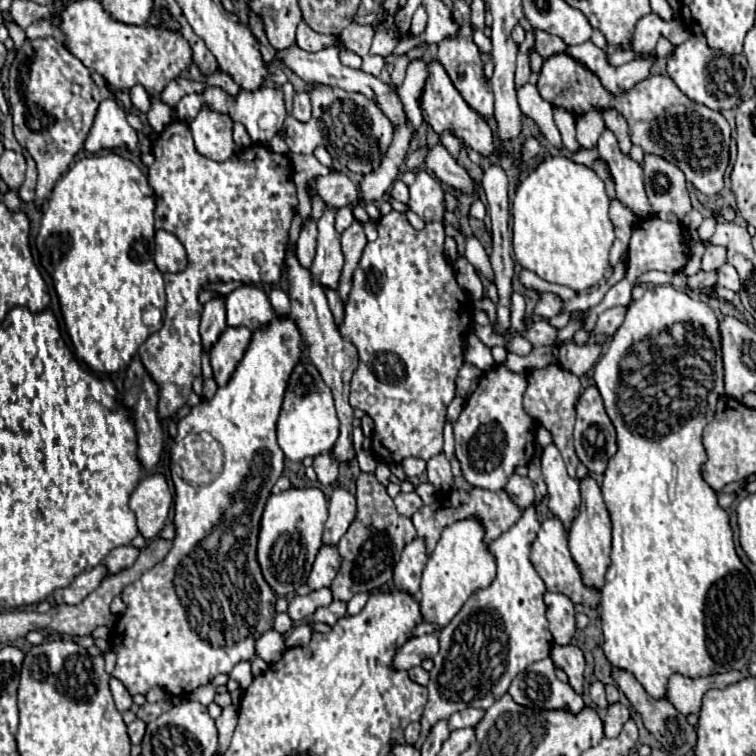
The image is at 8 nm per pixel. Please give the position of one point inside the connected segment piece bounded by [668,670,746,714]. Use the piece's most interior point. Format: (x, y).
(686, 694)

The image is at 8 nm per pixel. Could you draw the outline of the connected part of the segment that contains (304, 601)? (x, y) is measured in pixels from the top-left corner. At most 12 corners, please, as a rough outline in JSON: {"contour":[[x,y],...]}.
{"contour":[[330,588],[294,596],[288,616],[300,622],[332,602]]}

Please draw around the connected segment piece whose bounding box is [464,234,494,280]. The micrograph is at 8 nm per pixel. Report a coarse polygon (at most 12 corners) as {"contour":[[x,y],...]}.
{"contour":[[466,234],[466,254],[478,272],[494,280],[488,254],[474,234]]}

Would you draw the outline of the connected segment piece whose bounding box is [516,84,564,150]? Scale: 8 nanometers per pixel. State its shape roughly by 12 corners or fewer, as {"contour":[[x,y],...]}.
{"contour":[[532,84],[520,86],[518,106],[538,124],[554,148],[562,150],[552,104]]}

